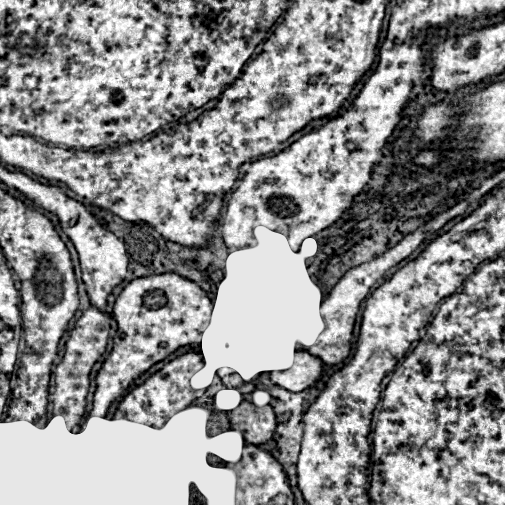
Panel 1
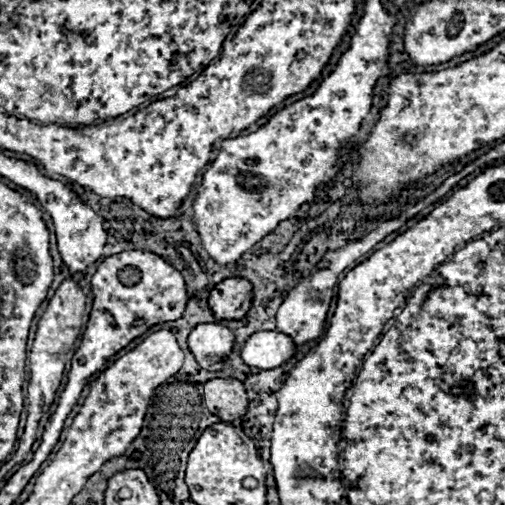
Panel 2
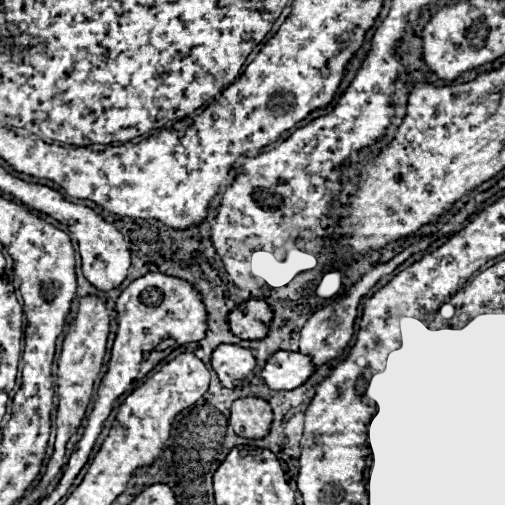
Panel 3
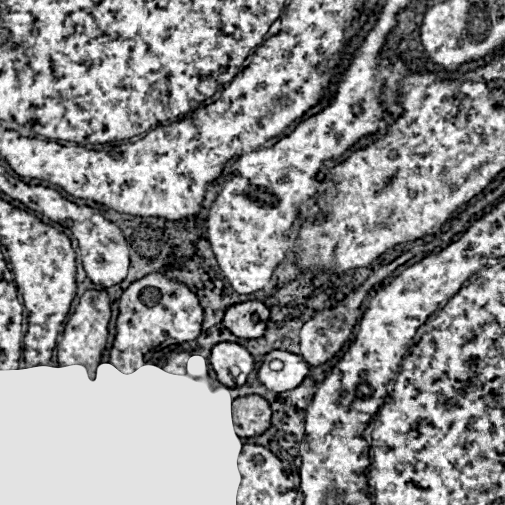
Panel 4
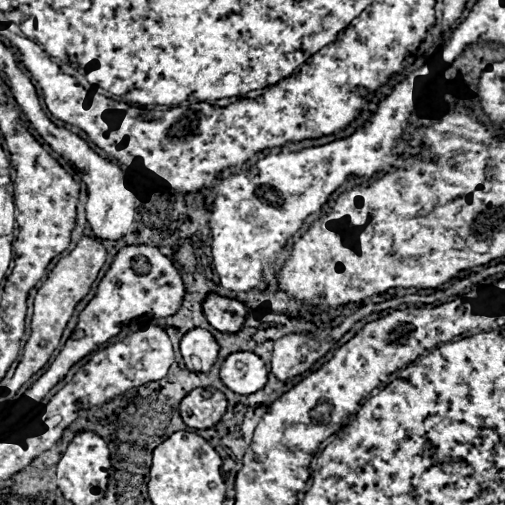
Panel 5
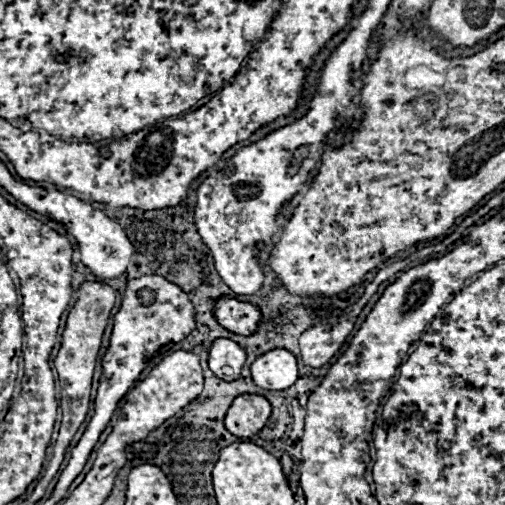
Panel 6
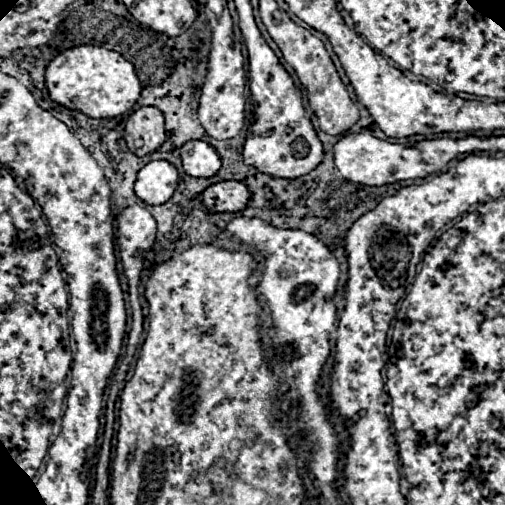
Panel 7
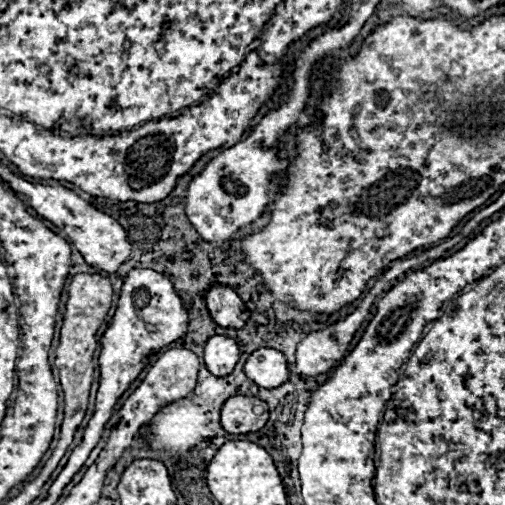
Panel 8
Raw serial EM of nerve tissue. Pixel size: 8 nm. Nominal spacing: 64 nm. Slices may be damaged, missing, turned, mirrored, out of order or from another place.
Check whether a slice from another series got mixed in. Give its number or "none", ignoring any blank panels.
none

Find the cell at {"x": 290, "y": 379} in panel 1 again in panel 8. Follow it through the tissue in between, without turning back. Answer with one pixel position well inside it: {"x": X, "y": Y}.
{"x": 268, "y": 368}

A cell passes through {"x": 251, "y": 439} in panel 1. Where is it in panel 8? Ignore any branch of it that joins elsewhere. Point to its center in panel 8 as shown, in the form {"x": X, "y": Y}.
{"x": 238, "y": 417}

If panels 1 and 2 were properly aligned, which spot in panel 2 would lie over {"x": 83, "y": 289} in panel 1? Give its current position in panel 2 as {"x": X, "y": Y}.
{"x": 58, "y": 266}

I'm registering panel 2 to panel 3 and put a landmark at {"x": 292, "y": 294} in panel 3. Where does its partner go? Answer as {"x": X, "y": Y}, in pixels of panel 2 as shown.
{"x": 267, "y": 273}

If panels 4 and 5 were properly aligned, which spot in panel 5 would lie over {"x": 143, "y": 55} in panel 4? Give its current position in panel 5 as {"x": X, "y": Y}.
{"x": 203, "y": 32}

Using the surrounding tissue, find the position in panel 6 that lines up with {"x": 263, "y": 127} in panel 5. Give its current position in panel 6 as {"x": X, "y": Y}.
{"x": 227, "y": 129}

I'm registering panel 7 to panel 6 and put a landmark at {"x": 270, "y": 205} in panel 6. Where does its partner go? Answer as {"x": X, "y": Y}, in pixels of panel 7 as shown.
{"x": 269, "y": 301}

